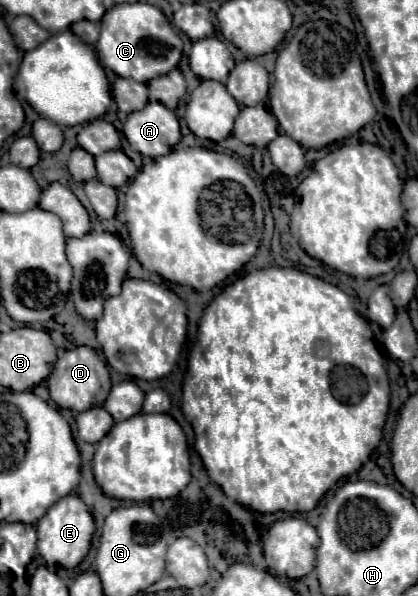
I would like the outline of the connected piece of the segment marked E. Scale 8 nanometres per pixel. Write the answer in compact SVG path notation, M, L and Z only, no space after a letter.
M68 494L68 498L62 498L60 502L56 502L56 506L48 508L48 514L44 514L40 522L36 522L36 532L38 532L38 552L48 566L58 564L64 568L76 568L90 550L94 520L92 514L88 512L88 506L76 494Z

